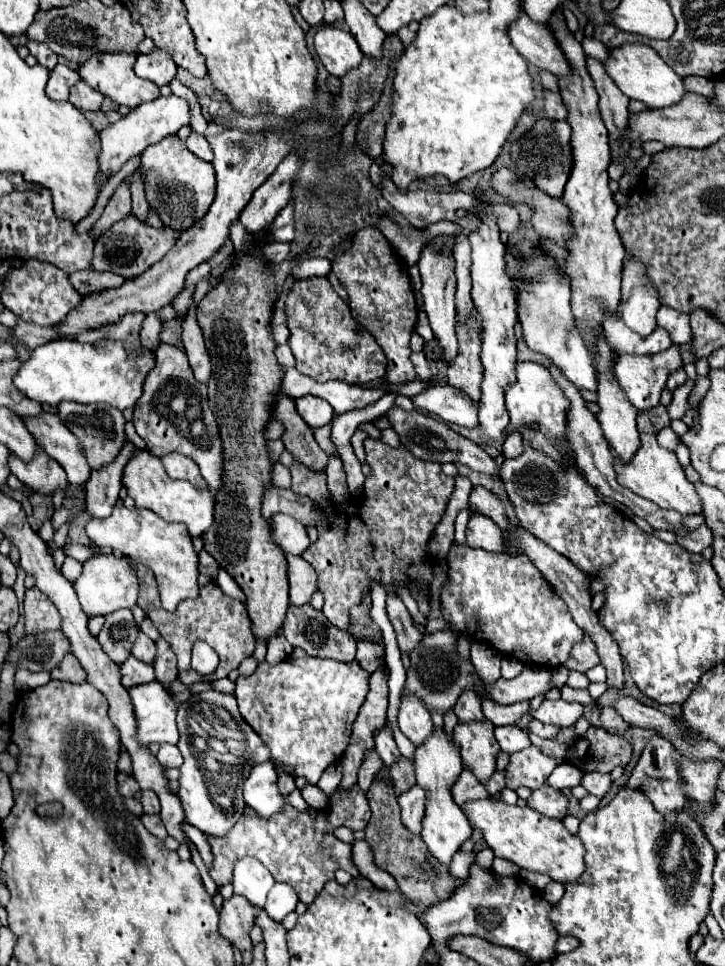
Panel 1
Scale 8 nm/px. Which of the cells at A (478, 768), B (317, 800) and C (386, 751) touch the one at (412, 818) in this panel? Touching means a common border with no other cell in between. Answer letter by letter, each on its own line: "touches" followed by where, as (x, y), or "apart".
A: apart
B: apart
C: apart

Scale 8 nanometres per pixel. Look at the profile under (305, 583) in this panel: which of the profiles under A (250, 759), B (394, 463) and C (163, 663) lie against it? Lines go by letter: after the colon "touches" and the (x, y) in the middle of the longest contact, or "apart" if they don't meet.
A: apart
B: touches (313, 569)
C: apart

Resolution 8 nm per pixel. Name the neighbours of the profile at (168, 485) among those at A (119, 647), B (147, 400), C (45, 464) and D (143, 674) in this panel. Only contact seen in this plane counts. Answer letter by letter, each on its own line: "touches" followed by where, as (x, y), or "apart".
A: apart
B: touches (153, 453)
C: apart
D: apart

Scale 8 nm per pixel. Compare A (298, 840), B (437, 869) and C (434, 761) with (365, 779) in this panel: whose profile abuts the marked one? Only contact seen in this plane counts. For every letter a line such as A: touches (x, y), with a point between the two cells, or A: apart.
A: touches (361, 788)
B: touches (371, 783)
C: apart

